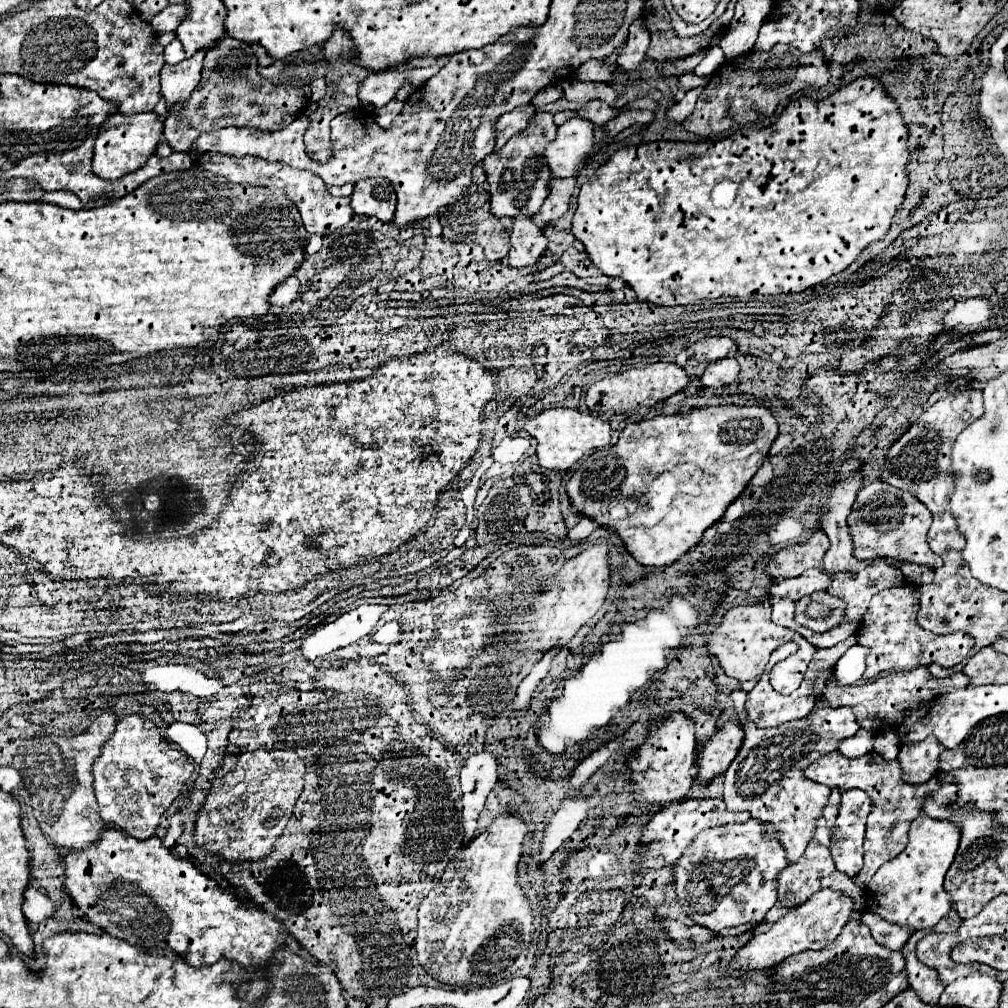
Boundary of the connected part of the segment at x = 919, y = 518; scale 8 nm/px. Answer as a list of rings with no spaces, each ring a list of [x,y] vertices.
[[[883,481],[865,485],[855,499],[853,511],[847,517],[847,525],[855,547],[853,557],[859,561],[873,557],[895,557],[901,561],[921,563],[933,569],[943,565],[941,557],[935,555],[925,541],[925,535],[931,525],[931,513],[921,501],[911,497],[911,493],[907,491],[883,485]]]

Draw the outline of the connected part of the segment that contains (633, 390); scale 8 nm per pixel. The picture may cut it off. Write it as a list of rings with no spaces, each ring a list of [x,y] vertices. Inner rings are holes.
[[[649,363],[593,383],[587,391],[587,407],[593,413],[625,413],[631,409],[651,407],[665,401],[673,393],[683,391],[689,385],[689,381],[691,379],[687,377],[687,373],[675,363]]]

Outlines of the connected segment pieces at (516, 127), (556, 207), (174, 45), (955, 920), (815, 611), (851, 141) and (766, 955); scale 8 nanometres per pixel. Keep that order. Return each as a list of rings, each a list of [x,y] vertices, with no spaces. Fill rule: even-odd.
[[[525,105],[525,107],[517,107],[517,109],[505,113],[503,117],[499,117],[495,149],[501,149],[505,145],[505,141],[509,141],[513,135],[521,133],[529,125],[535,111],[537,111],[535,105]]]
[[[575,177],[551,181],[549,195],[547,195],[547,199],[545,199],[539,215],[533,217],[535,225],[543,227],[543,225],[559,219],[561,215],[565,215],[567,209],[569,209],[569,199],[571,199],[573,191],[575,191]]]
[[[174,39],[164,48],[164,57],[167,64],[175,65],[183,61],[186,56],[181,42]]]
[[[949,911],[947,917],[943,917],[943,921],[939,921],[939,925],[931,927],[927,933],[955,933],[955,929],[959,929],[961,919],[955,911]]]
[[[813,601],[813,603],[809,603],[807,605],[807,609],[805,609],[805,615],[807,617],[811,617],[811,619],[823,619],[823,617],[829,617],[831,615],[831,607],[827,607],[827,605],[823,605],[823,603],[817,603],[817,601]]]
[[[861,77],[851,81],[849,85],[837,89],[833,95],[817,101],[811,97],[801,97],[789,103],[775,123],[759,129],[739,129],[727,139],[719,141],[699,141],[699,143],[675,143],[675,141],[659,141],[659,143],[643,143],[633,147],[623,147],[615,151],[595,173],[593,177],[581,185],[579,191],[579,207],[573,215],[571,233],[585,245],[587,255],[607,277],[619,277],[635,291],[639,301],[647,301],[653,305],[691,305],[699,299],[717,299],[717,297],[739,297],[743,301],[751,301],[765,295],[779,293],[801,293],[817,283],[823,283],[835,273],[847,269],[857,255],[873,241],[883,239],[889,231],[891,219],[899,205],[903,203],[907,189],[907,171],[905,165],[909,161],[907,147],[907,125],[897,109],[893,97],[887,95],[883,83],[873,77]],[[723,179],[737,183],[737,197],[729,207],[715,207],[711,203],[711,189]]]
[[[823,889],[815,895],[811,895],[803,905],[797,909],[791,909],[785,917],[781,917],[777,923],[773,923],[765,933],[755,933],[731,959],[729,967],[739,971],[763,971],[771,969],[783,959],[801,953],[801,951],[817,951],[835,941],[835,937],[841,933],[841,929],[849,923],[853,915],[853,899],[847,897],[843,891]]]

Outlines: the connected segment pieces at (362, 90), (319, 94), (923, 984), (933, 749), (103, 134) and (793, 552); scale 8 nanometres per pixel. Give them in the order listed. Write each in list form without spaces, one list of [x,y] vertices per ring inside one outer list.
[[[433,65],[425,69],[395,69],[391,73],[377,73],[377,75],[371,73],[361,81],[357,95],[363,101],[371,101],[375,107],[383,107],[395,97],[395,93],[403,87],[407,79],[411,85],[419,87],[437,71],[439,67]]]
[[[319,78],[314,80],[311,84],[311,100],[314,102],[320,101],[326,93],[325,78]]]
[[[915,931],[909,941],[903,947],[903,957],[907,961],[907,975],[909,975],[909,985],[911,989],[915,989],[915,993],[919,995],[919,999],[927,1005],[937,1005],[939,1003],[939,995],[943,993],[943,985],[939,985],[937,973],[935,969],[923,965],[917,957],[915,957],[915,945],[919,939],[923,939],[927,933],[925,931]]]
[[[927,737],[919,743],[903,743],[901,751],[897,755],[897,761],[901,763],[903,781],[907,783],[925,783],[929,781],[937,771],[939,755],[943,753],[943,745],[935,741],[935,737]]]
[[[113,113],[105,119],[95,139],[95,155],[93,155],[93,173],[101,179],[115,181],[127,173],[137,171],[153,153],[163,135],[163,123],[155,113],[139,113],[133,117],[123,117],[121,113]]]
[[[819,529],[805,543],[783,547],[779,553],[771,555],[771,559],[765,567],[765,573],[773,581],[799,577],[809,567],[821,567],[823,565],[823,555],[827,553],[827,549],[829,549],[829,539]]]

